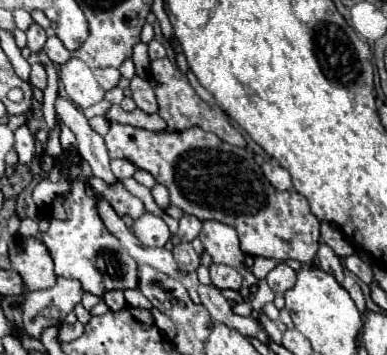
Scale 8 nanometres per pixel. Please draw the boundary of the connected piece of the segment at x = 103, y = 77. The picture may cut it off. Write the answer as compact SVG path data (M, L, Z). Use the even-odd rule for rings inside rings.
M107 67L107 69L95 69L93 73L95 73L95 77L97 77L99 85L101 85L105 91L109 91L109 89L117 87L117 83L119 83L119 79L121 79L119 71L117 71L117 69L113 69L113 67Z

